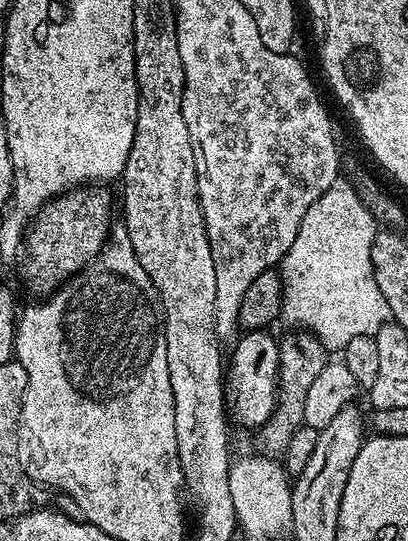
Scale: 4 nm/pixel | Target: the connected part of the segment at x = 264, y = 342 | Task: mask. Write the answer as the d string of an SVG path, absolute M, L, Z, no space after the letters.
M248 331L235 342L232 349L232 362L226 365L224 395L226 409L251 431L259 430L267 423L276 410L276 391L278 389L278 363L280 362L280 343L268 331Z

